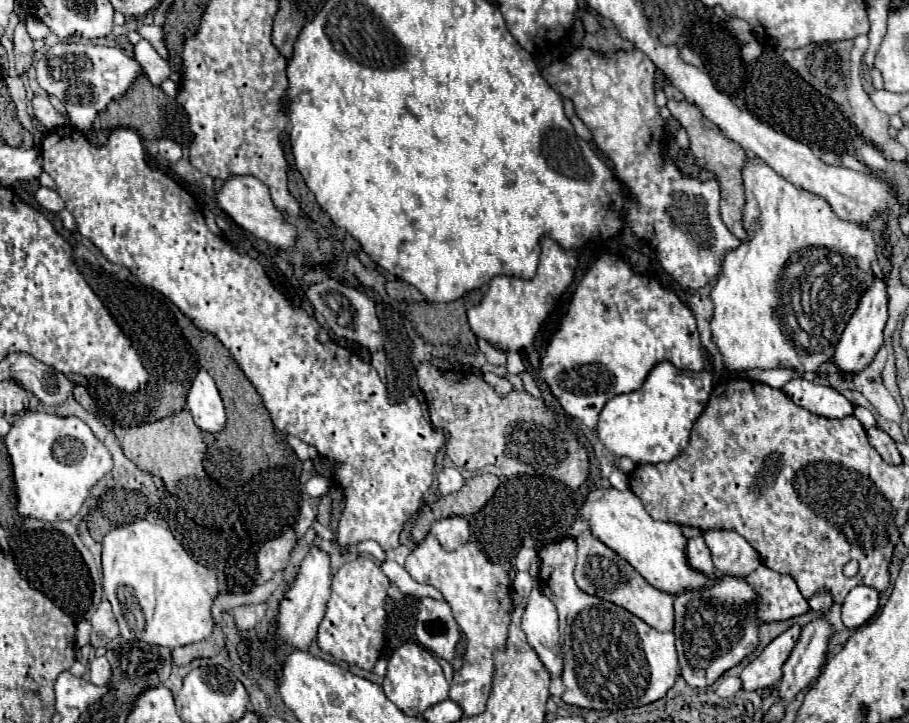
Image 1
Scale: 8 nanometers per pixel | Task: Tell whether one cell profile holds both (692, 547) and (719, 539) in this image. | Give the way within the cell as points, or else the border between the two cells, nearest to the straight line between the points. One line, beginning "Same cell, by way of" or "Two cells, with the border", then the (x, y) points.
Two cells, with the border (702, 535), (705, 539), (705, 542), (707, 543), (707, 546), (709, 547), (709, 550), (711, 551), (713, 564), (715, 565), (715, 574)

